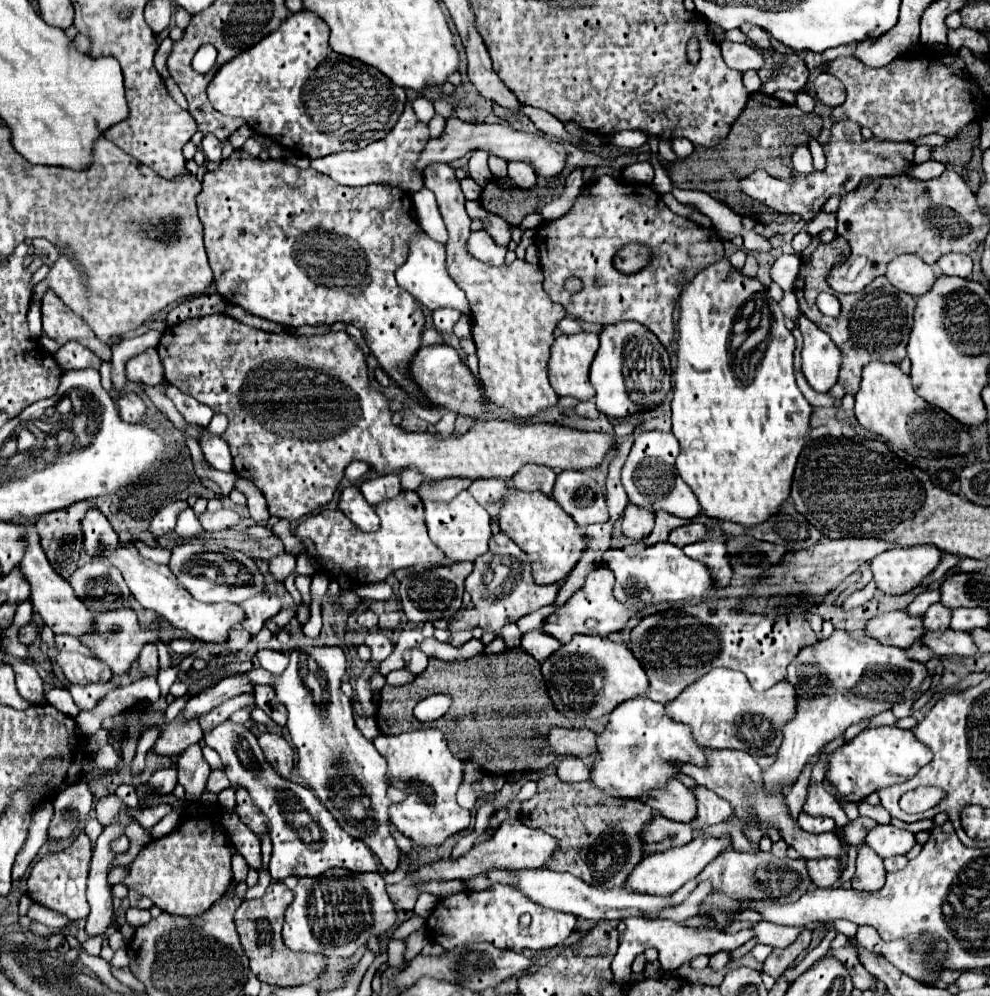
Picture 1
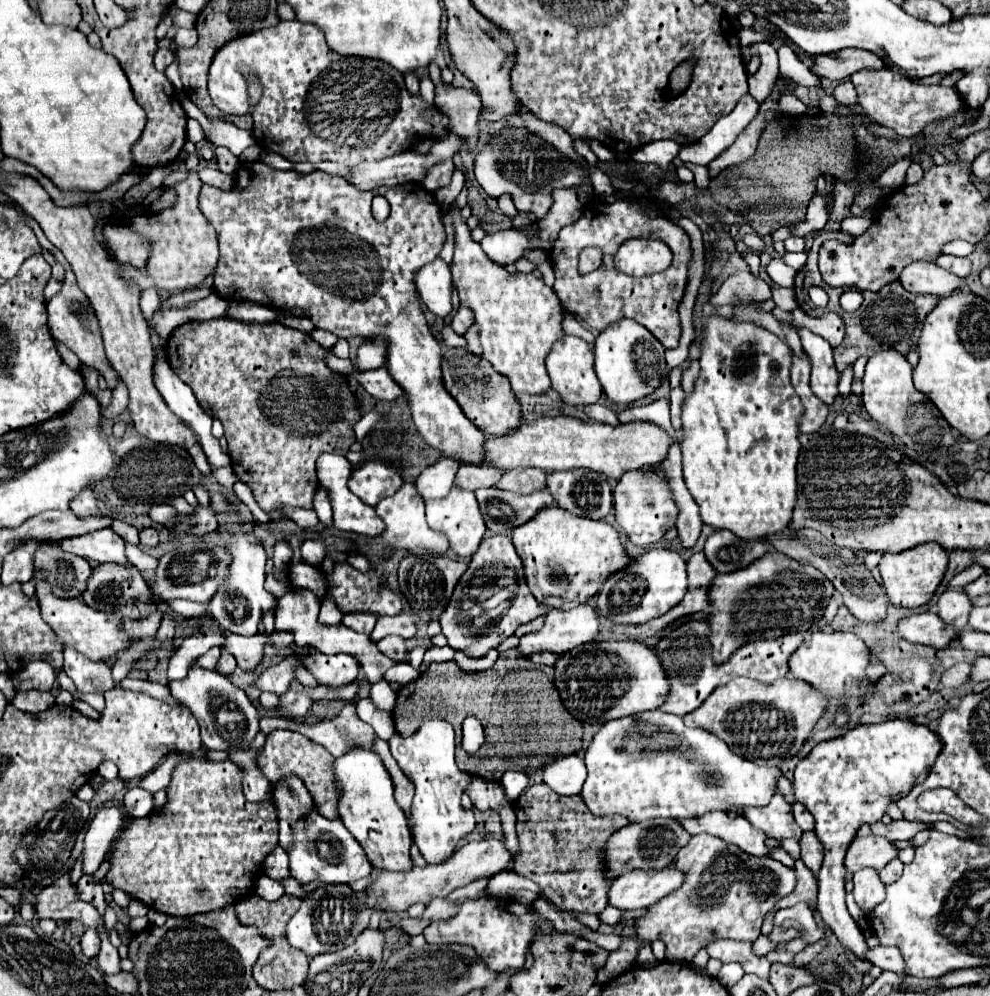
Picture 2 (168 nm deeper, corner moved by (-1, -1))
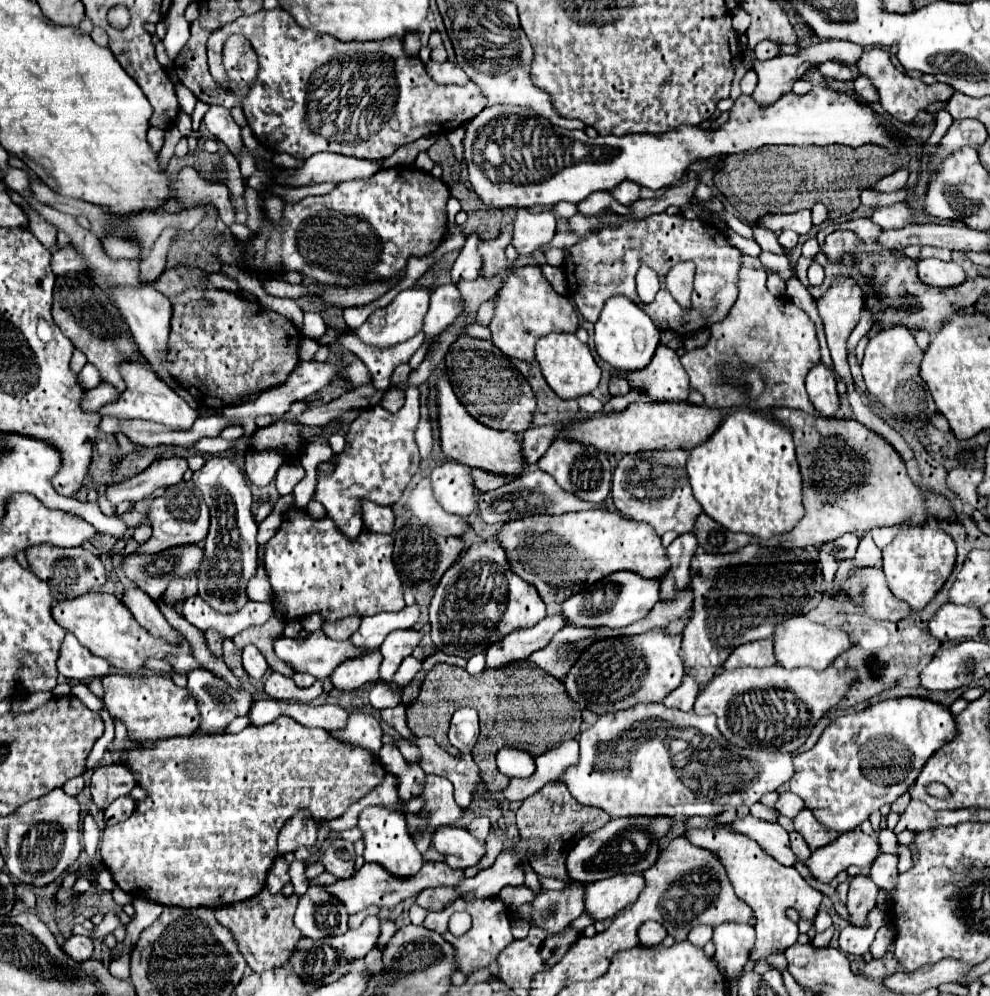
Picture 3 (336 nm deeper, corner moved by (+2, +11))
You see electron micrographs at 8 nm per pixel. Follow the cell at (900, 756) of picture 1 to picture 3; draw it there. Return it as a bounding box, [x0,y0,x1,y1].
[776,697,957,833]

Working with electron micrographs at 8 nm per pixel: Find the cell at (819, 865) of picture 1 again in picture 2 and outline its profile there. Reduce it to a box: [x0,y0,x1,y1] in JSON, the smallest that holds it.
[800,831,824,875]

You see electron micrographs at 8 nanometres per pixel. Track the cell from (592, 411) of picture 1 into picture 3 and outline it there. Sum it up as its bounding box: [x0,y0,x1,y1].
[577,395,603,413]

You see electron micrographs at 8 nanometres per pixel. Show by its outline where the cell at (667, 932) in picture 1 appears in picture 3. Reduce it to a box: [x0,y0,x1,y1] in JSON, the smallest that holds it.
[713,923,755,979]

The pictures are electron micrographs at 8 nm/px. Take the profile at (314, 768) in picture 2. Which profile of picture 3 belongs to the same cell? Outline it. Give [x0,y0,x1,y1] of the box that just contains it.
[99,717,387,909]

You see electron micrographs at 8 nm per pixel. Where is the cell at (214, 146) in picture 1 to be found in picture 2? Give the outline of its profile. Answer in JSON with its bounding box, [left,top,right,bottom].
[214,147,240,173]

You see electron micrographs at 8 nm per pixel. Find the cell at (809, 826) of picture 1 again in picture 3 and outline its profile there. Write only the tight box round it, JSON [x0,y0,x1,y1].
[775,793,805,819]

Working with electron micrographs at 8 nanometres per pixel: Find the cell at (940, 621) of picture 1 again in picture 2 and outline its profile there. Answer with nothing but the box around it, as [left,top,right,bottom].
[938,589,972,629]

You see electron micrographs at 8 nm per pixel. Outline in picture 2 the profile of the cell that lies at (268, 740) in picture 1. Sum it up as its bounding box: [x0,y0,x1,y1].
[274,775,314,849]

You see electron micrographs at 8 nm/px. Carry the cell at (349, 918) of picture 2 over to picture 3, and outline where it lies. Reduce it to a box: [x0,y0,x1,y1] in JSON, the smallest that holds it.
[295,887,347,939]

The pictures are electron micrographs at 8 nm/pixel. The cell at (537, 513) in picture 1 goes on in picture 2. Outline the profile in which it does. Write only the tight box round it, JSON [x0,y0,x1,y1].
[512,505,630,609]

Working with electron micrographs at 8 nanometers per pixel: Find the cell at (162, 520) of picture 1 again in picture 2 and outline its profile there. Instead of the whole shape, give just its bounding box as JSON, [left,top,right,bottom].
[140,527,158,547]

